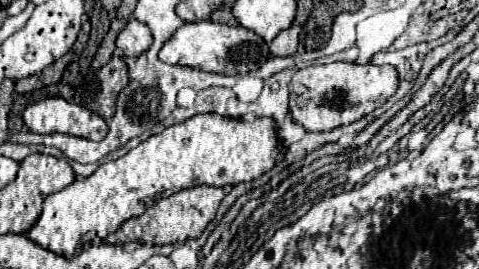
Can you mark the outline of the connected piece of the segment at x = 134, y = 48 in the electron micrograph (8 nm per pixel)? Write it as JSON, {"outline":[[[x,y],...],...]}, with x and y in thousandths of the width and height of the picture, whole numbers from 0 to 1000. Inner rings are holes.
{"outline":[[[282,63],[269,71],[261,108],[244,138],[244,175],[265,212],[290,212],[315,167],[315,115],[307,93],[290,86]]]}

